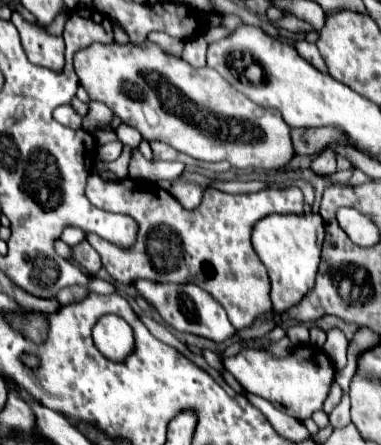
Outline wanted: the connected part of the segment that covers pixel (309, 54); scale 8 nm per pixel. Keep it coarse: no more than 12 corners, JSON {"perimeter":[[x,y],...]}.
{"perimeter":[[298,41],[298,53],[318,71],[328,73],[318,47],[308,41]]}

